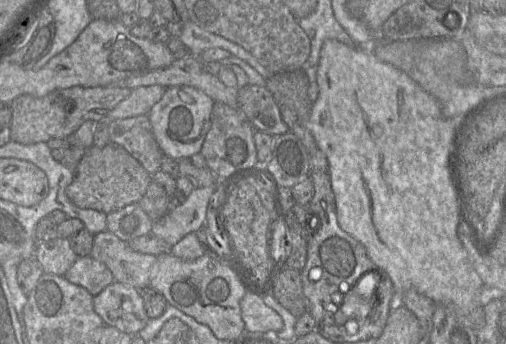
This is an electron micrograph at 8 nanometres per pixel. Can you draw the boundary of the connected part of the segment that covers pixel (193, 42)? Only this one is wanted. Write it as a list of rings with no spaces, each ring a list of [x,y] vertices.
[[[190,20],[184,24],[182,34],[179,39],[189,49],[191,54],[199,55],[201,52],[218,47],[229,51],[232,55],[244,60],[254,68],[266,81],[272,75],[256,58],[245,50],[242,46],[229,41],[219,35],[208,32],[200,28]]]

